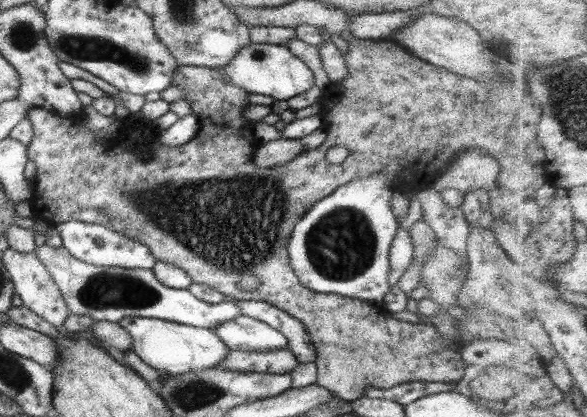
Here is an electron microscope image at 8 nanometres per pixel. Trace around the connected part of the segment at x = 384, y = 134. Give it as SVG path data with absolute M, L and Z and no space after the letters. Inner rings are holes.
M344 35L344 39L347 50L343 56L348 76L340 82L329 83L324 87L318 102L321 106L318 114L322 116L322 120L330 124L329 130L323 134L319 146L314 150L302 151L285 163L268 168L255 168L253 163L254 151L262 143L253 135L252 123L242 118L243 110L249 105L248 93L230 84L218 69L178 65L174 70L171 86L186 91L184 101L188 102L199 125L199 130L192 140L178 147L163 145L157 139L157 131L151 122L134 126L136 118L132 114L123 121L117 135L105 139L92 135L92 132L84 126L80 114L62 118L43 108L31 108L26 118L32 124L34 136L26 147L27 159L37 166L30 199L34 217L49 226L66 221L105 226L130 240L142 243L156 261L183 270L191 282L207 284L230 300L261 300L287 312L306 327L308 336L318 352L313 362L317 370L315 383L327 388L342 400L353 401L362 397L365 386L386 390L404 382L445 384L457 381L464 372L461 359L462 345L484 338L502 340L510 344L518 344L524 340L530 342L544 362L542 375L545 375L545 369L557 355L557 350L553 342L550 342L550 336L540 324L540 320L534 316L510 320L486 308L468 305L464 308L465 317L456 323L458 343L445 344L445 340L438 337L438 332L433 329L430 322L416 324L402 322L387 316L382 306L377 304L342 295L311 291L293 273L287 246L294 225L308 212L310 205L329 196L338 186L358 177L365 177L370 173L386 173L395 191L406 189L421 191L428 188L434 177L440 175L440 170L446 168L459 152L468 146L474 146L483 148L497 160L498 199L502 201L514 203L527 197L545 178L544 162L533 163L528 158L527 145L512 145L506 138L514 118L510 110L512 102L516 104L518 96L524 98L528 96L526 82L524 86L518 86L518 82L510 80L476 82L472 78L464 78L460 74L452 74L438 66L427 64L411 56L397 43L385 42L382 39L362 40L347 35ZM332 146L342 146L348 150L342 163L330 164L324 159L326 150ZM247 272L253 274L257 280L257 287L251 291L243 291L238 286L241 276Z

